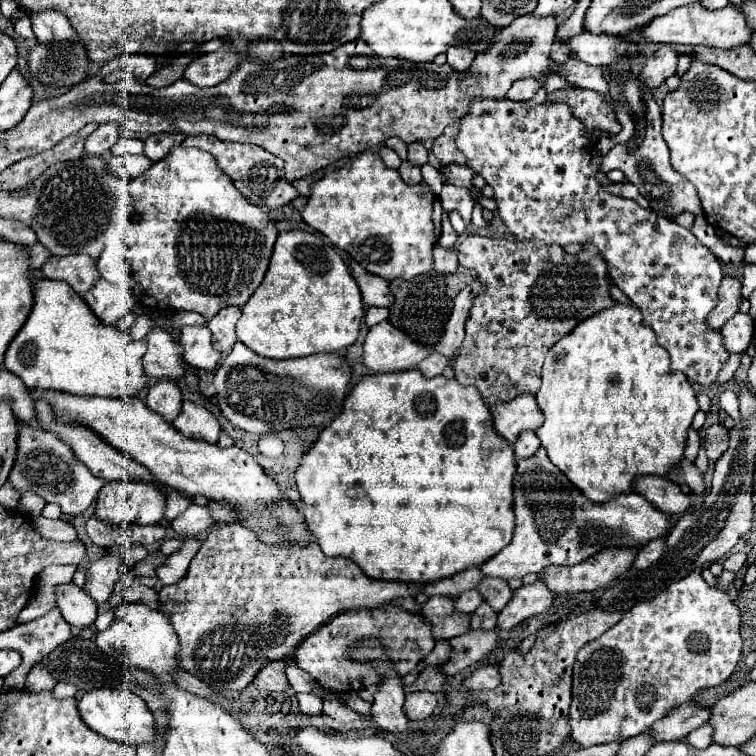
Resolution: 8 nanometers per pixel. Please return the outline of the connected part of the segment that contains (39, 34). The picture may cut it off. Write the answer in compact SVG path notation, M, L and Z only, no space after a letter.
M44 11L34 13L32 17L32 29L40 43L52 43L52 41L70 41L76 45L84 45L80 35L72 29L68 19L60 11Z

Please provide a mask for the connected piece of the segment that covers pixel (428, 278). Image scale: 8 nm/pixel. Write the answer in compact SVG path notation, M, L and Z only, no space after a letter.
M460 267L456 273L452 273L448 277L440 275L440 273L426 273L426 275L418 275L412 281L402 281L402 279L400 281L392 281L390 283L390 291L394 295L394 303L390 307L388 321L396 329L404 331L416 343L420 343L420 345L424 345L428 349L434 349L436 341L442 337L446 321L448 321L448 317L452 313L454 297L466 285L470 285L472 281L476 281L476 275L478 275L476 271Z

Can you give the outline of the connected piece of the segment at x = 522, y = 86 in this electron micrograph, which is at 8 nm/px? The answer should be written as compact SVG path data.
M524 79L524 81L518 81L510 87L508 95L510 99L518 99L518 101L524 101L524 99L532 99L534 93L538 93L540 89L540 83L536 79Z

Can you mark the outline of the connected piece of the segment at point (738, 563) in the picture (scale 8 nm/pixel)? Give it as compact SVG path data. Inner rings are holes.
M734 553L734 555L730 555L722 565L724 565L724 569L726 571L732 571L732 573L738 573L740 571L740 567L746 563L746 555L744 553Z

